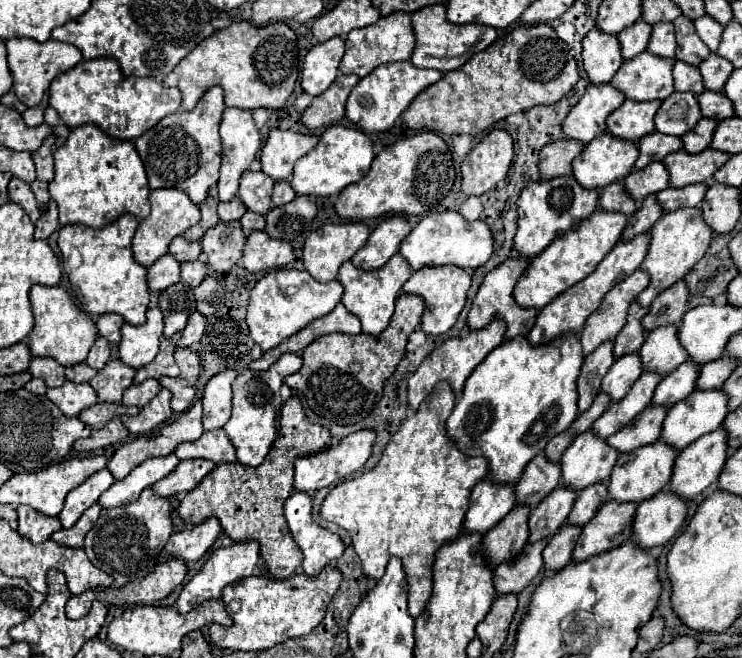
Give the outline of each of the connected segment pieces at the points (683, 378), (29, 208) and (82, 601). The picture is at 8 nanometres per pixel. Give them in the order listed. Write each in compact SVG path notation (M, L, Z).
M692 362L680 364L674 370L674 374L668 374L668 378L662 378L662 382L654 392L652 404L674 406L676 402L684 400L696 388L698 374L700 374L700 366L692 366Z
M12 178L10 184L8 184L8 194L10 194L10 200L20 204L26 214L30 216L32 222L36 222L40 218L40 210L38 210L38 204L36 204L36 198L30 190L30 186L26 182L22 182L20 178Z
M84 592L80 596L72 596L66 604L66 616L68 618L82 618L90 610L90 592Z

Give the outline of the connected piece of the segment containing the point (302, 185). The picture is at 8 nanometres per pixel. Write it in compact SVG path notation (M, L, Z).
M332 124L320 136L318 146L294 164L294 174L290 184L296 190L296 194L332 196L344 190L348 184L364 178L372 160L374 160L374 146L362 130L346 128L342 124Z

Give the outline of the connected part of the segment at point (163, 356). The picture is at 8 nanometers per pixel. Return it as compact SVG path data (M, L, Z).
M178 336L172 338L160 338L160 352L154 358L152 364L136 370L134 376L134 384L144 382L146 378L160 378L160 376L176 376L178 374L178 366L174 362L174 348L176 348L176 340Z

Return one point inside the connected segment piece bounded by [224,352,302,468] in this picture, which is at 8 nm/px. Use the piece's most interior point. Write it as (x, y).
(256, 404)

